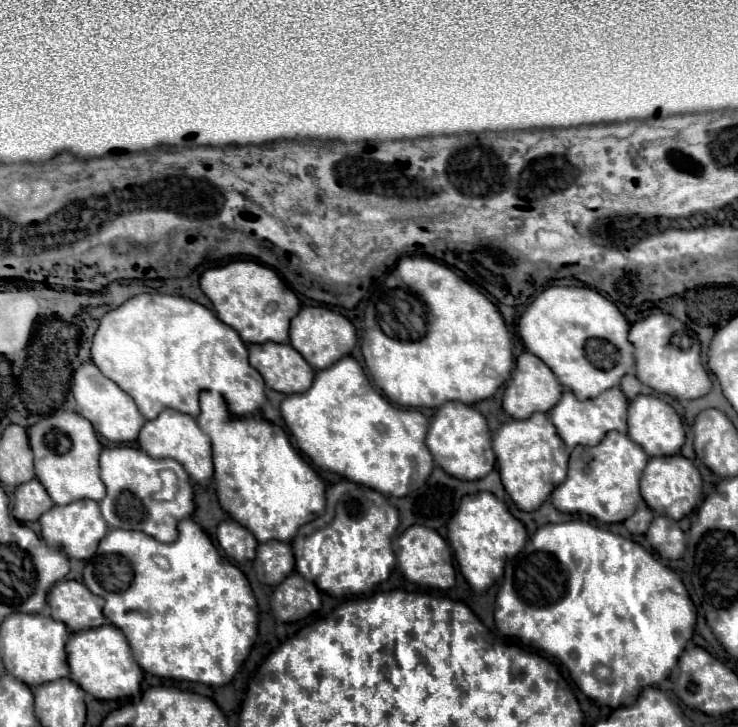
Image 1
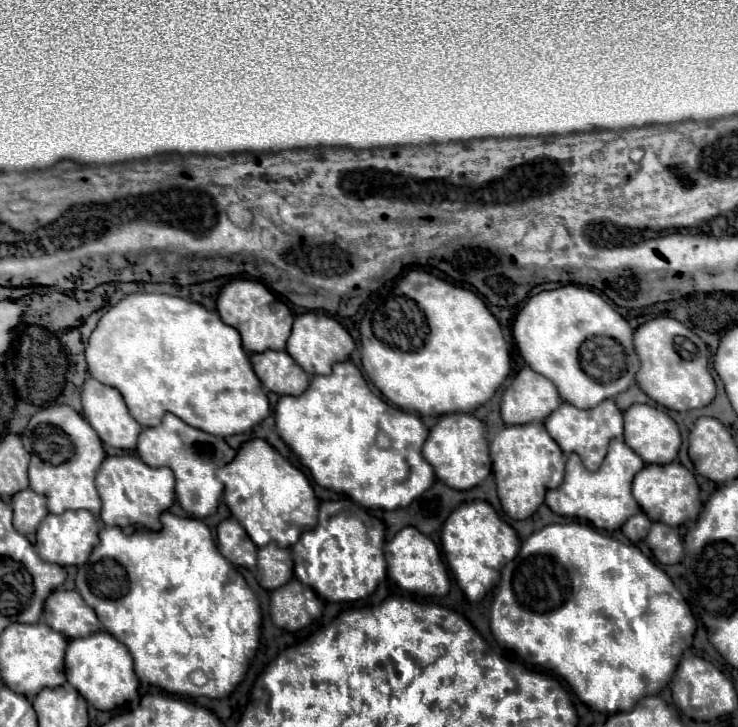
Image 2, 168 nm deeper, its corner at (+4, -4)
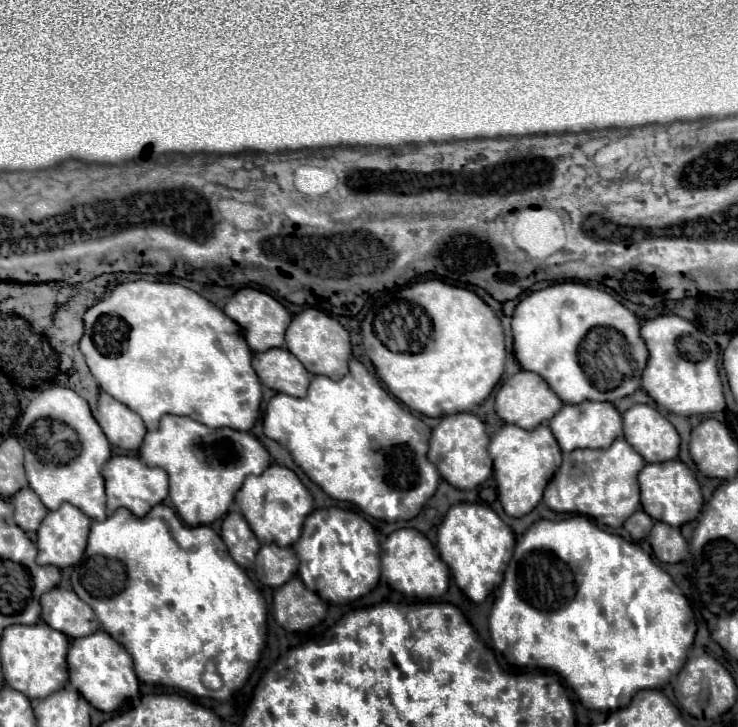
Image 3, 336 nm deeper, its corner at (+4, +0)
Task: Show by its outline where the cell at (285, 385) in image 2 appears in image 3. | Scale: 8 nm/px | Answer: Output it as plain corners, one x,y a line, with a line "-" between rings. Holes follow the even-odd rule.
270,349
264,353
254,353
252,365
266,387
294,397
306,395
310,373
288,349

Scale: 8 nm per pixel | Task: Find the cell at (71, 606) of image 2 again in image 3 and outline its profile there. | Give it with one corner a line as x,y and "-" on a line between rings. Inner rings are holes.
52,589
40,599
42,605
42,619
62,631
70,639
90,635
98,629
98,621
94,619
94,611
88,603
82,603
72,589

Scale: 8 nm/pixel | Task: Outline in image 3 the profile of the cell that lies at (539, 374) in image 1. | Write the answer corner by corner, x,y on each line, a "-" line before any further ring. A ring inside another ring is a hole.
518,371
514,377
510,377
500,391
496,393
496,413
500,419
504,419
506,423
514,423
522,429
534,429
540,423
546,423
548,419
552,419
558,409
564,403
558,399
558,395
554,395
554,391
550,391
550,385
532,371

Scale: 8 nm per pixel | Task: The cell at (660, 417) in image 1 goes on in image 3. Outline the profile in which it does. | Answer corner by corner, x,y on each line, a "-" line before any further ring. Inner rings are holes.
632,405
624,413
624,437
646,463
664,463
678,457
678,431
650,405

